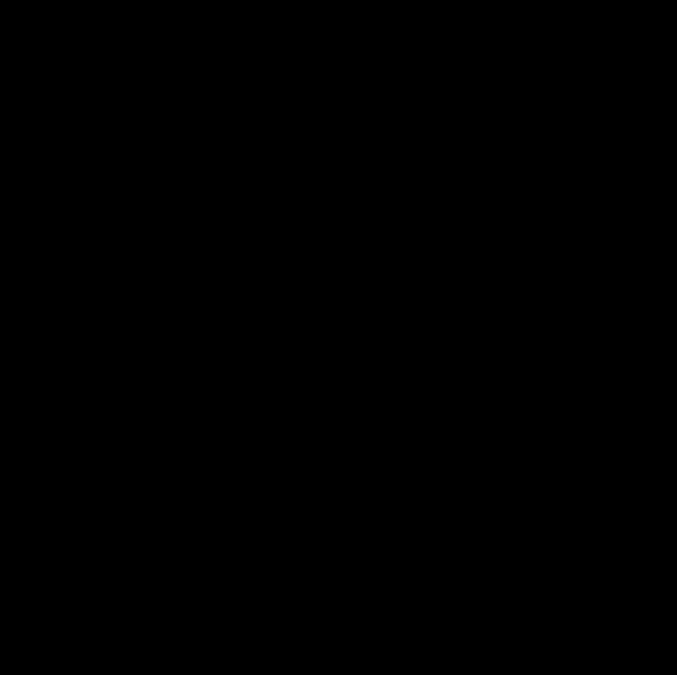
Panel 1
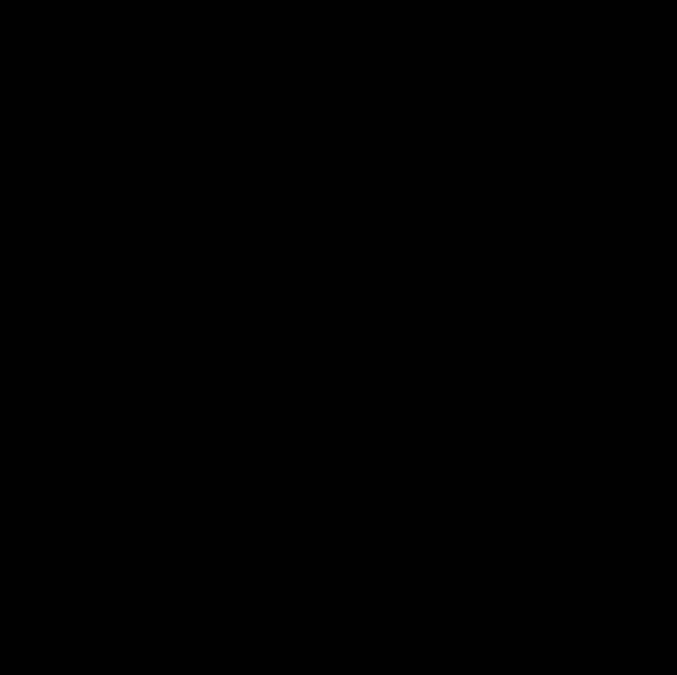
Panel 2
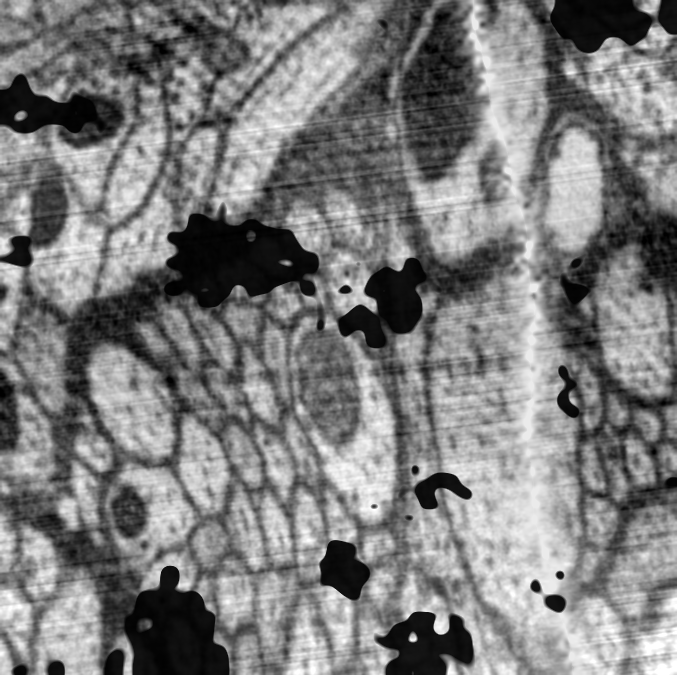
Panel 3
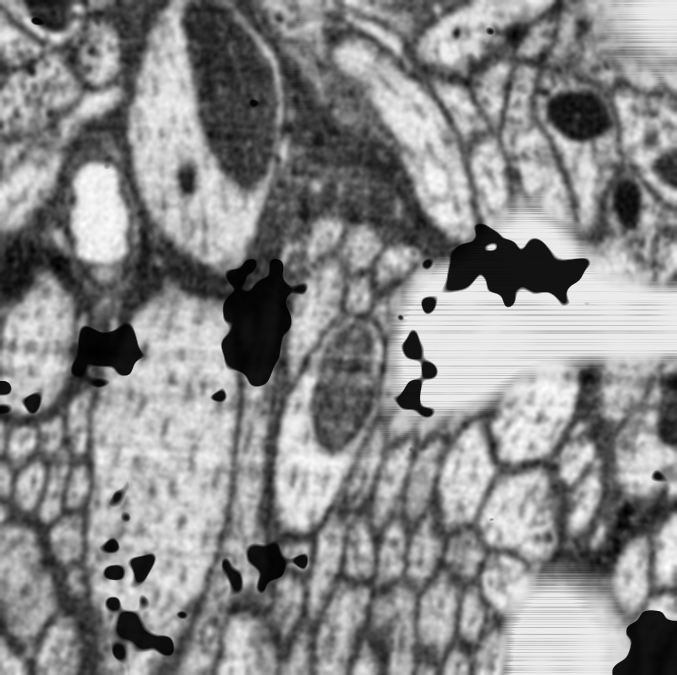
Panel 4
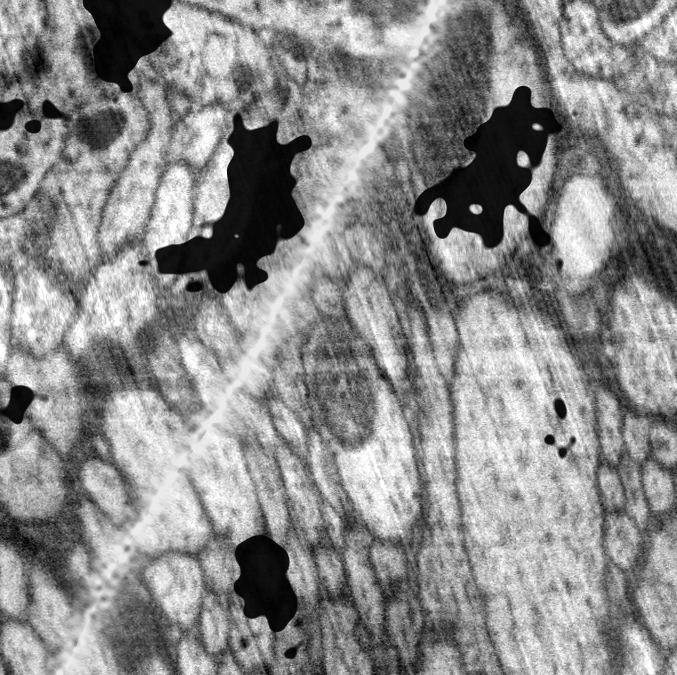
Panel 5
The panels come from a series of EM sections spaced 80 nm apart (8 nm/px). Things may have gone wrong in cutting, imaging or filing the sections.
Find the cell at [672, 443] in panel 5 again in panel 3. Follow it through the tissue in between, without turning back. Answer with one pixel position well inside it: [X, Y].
[647, 420]

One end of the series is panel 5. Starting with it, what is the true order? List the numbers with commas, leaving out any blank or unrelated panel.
5, 4, 3

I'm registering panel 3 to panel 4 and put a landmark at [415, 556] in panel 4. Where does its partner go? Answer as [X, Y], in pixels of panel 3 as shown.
[262, 564]

